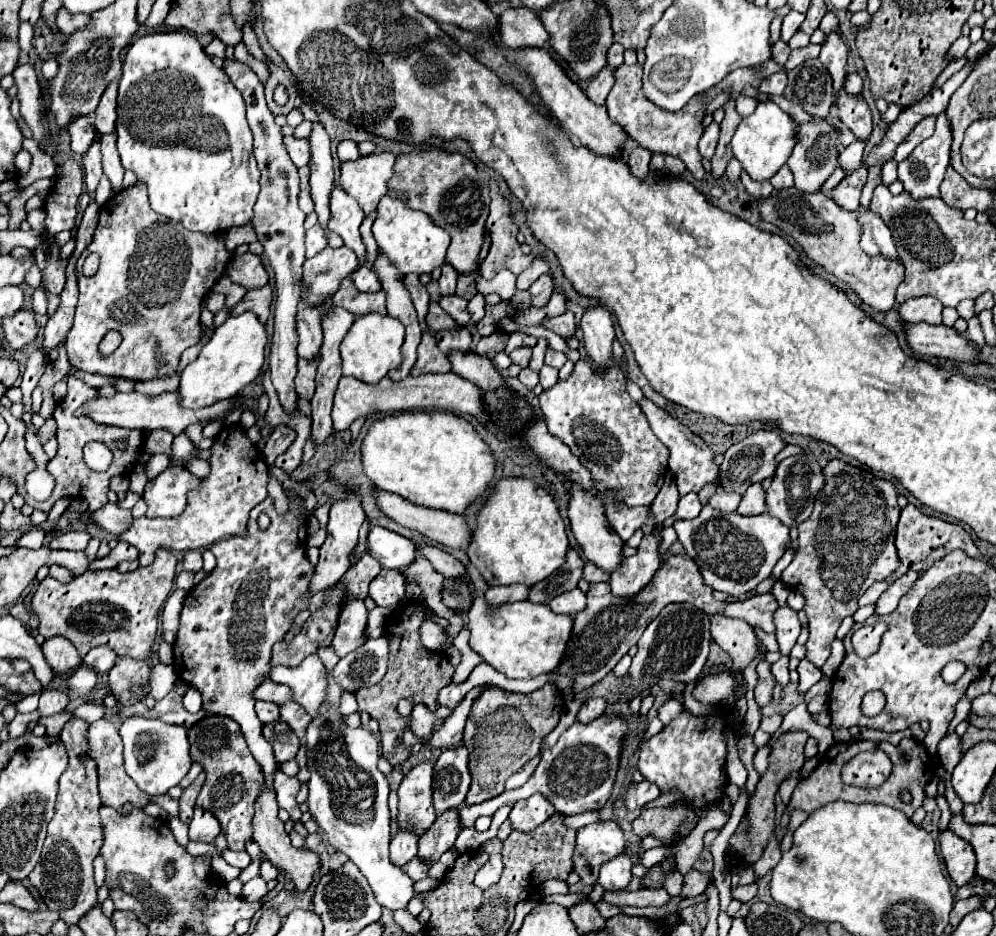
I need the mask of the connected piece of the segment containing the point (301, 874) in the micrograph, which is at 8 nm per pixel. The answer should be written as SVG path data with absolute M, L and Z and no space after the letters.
M262 788L260 792L260 800L256 800L256 814L252 818L252 826L254 826L254 842L260 846L260 850L266 854L266 858L278 866L280 870L284 870L296 884L298 892L306 892L310 888L310 884L314 882L314 876L320 872L320 856L308 848L294 848L290 844L290 836L284 830L284 822L278 818L278 802L276 802L276 794L268 792L268 788Z

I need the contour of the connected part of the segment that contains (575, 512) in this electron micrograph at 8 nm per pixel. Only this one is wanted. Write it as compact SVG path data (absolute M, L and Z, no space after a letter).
M572 486L572 498L570 498L570 504L568 504L568 518L570 518L570 524L572 524L572 534L582 548L582 554L592 564L596 564L600 570L616 572L624 562L624 554L622 554L624 542L608 526L608 520L604 516L604 506L600 504L600 500L596 500L594 496L588 496L588 492L584 492L582 488Z

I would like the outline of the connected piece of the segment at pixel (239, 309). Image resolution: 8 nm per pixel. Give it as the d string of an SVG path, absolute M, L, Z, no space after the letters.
M268 284L262 286L262 288L248 290L248 292L244 294L244 298L232 308L230 314L236 316L236 314L242 314L242 312L246 312L246 310L252 310L254 314L258 314L260 322L266 322L268 316L270 316L272 298L274 298L274 294L272 294L272 288L270 288Z

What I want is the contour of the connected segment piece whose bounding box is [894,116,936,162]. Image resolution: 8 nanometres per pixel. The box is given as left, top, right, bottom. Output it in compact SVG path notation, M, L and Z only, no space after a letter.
M926 116L922 122L918 122L918 124L914 126L914 130L908 134L908 138L896 148L894 160L896 160L896 162L904 160L922 140L926 140L928 136L932 136L932 132L934 132L934 122L936 122L936 116Z

